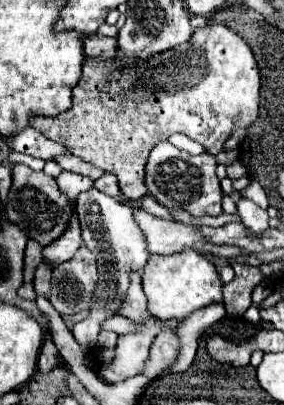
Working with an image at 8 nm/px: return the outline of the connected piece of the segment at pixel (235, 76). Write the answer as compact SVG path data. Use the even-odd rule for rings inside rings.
M210 23L196 29L192 39L180 47L152 55L146 61L122 65L116 59L86 59L82 77L72 89L72 107L56 117L36 115L30 125L50 141L70 149L72 155L110 171L118 177L124 197L136 201L146 195L144 167L150 149L166 141L172 133L184 133L196 143L204 145L208 153L216 155L224 149L226 139L236 127L248 127L258 117L260 107L260 71L248 43L220 23Z

